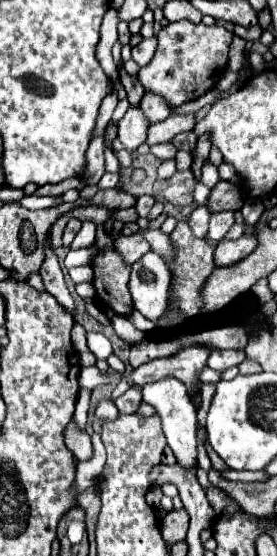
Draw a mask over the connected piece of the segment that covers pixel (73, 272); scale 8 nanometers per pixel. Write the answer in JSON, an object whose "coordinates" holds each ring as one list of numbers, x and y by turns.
{"coordinates":[[86,265,86,267,72,267,70,269,70,277,72,277,74,283,82,283,82,281,90,283,94,279,94,271,92,271,90,265]]}

